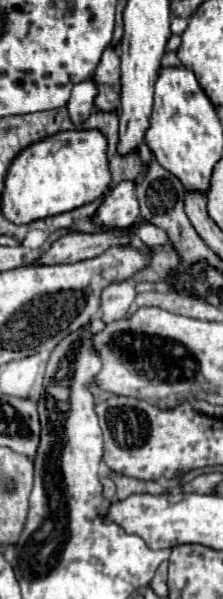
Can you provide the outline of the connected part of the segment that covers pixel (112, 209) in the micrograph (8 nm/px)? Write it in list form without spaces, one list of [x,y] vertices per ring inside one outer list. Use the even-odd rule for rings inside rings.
[[[123,181],[113,187],[103,203],[93,213],[91,221],[103,229],[125,229],[131,227],[139,215],[139,201],[133,197],[135,183]]]

